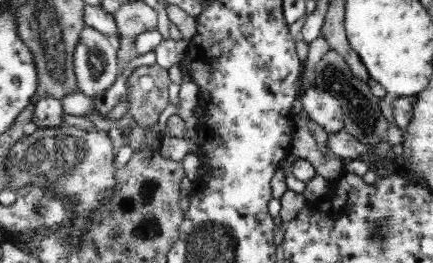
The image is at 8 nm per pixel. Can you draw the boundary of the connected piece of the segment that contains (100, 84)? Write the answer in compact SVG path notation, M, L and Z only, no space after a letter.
M85 25L75 49L77 87L87 96L100 96L118 79L118 47L103 32Z

